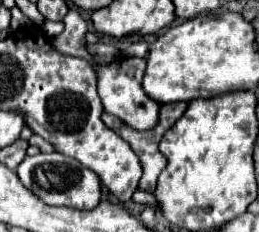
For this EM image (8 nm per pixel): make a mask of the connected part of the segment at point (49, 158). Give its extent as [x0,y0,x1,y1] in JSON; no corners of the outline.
[17,152,101,210]

